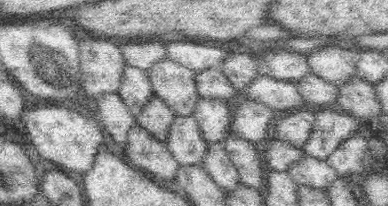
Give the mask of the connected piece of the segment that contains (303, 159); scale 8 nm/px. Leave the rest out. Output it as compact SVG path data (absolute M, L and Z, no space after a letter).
M304 154L293 162L287 170L291 179L298 185L306 185L327 190L330 183L338 176L326 160Z

